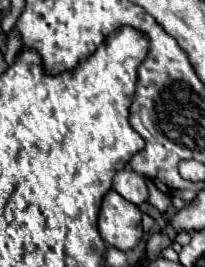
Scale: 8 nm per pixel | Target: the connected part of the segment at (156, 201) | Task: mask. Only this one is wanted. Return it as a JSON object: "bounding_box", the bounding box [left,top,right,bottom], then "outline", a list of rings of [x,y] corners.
{"bounding_box":[146,179,170,213],"outline":[[[146,179],[146,183],[148,183],[148,191],[150,191],[150,203],[152,203],[160,213],[166,213],[168,207],[170,207],[170,197],[164,195],[164,193],[160,193],[160,191],[156,189],[156,185],[152,185],[148,179]]]}

